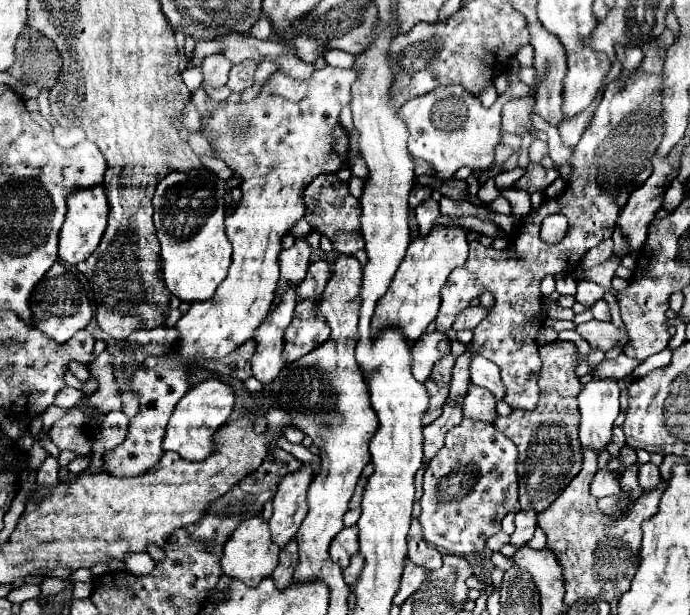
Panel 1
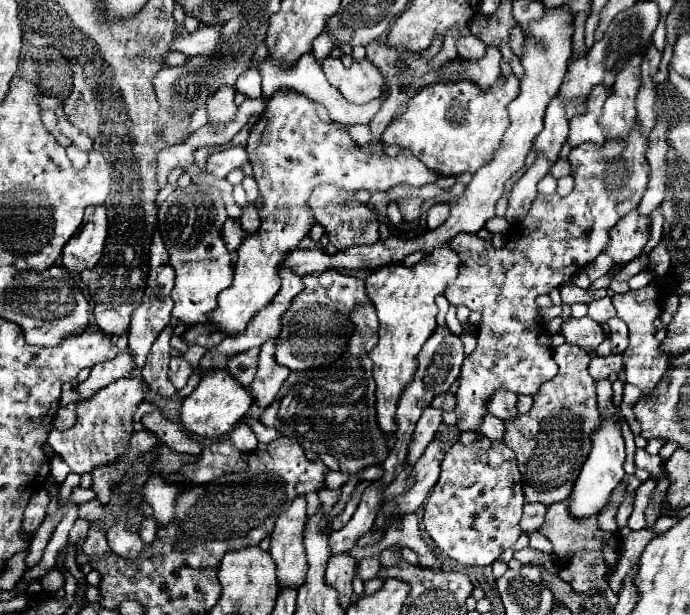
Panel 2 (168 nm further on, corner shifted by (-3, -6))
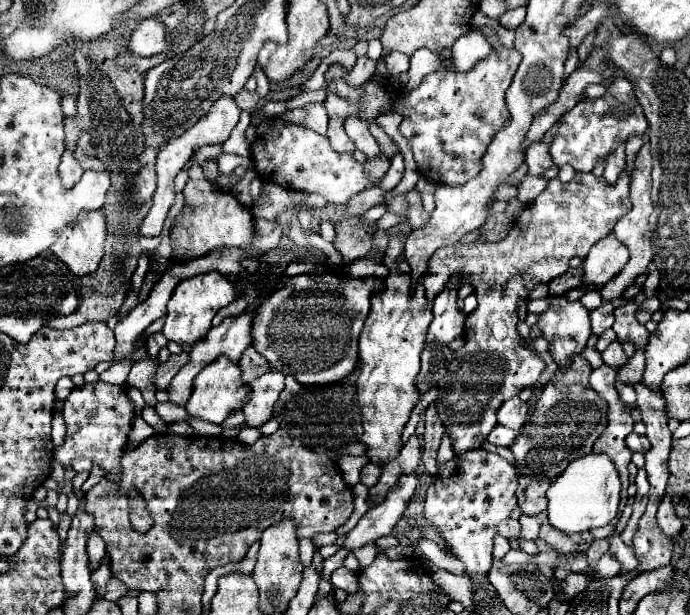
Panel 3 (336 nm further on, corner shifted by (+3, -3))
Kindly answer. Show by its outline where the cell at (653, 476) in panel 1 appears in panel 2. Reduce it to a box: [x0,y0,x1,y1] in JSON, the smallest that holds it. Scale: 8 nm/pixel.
[636,449,662,479]

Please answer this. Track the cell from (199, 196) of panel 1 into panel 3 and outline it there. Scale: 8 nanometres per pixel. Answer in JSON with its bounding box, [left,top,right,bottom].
[162,274,236,346]

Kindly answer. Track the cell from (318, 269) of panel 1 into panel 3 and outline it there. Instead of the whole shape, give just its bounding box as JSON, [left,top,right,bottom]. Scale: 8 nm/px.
[252,270,384,386]

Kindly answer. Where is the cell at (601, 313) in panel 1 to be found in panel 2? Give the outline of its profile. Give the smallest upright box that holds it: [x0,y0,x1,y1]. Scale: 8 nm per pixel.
[608,319,628,353]

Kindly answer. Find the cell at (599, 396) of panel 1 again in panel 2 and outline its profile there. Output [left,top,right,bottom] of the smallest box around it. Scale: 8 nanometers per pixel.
[570,415,626,517]

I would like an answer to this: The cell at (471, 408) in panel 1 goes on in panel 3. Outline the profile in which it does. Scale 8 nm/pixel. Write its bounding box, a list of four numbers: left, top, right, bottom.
[488,424,518,448]

